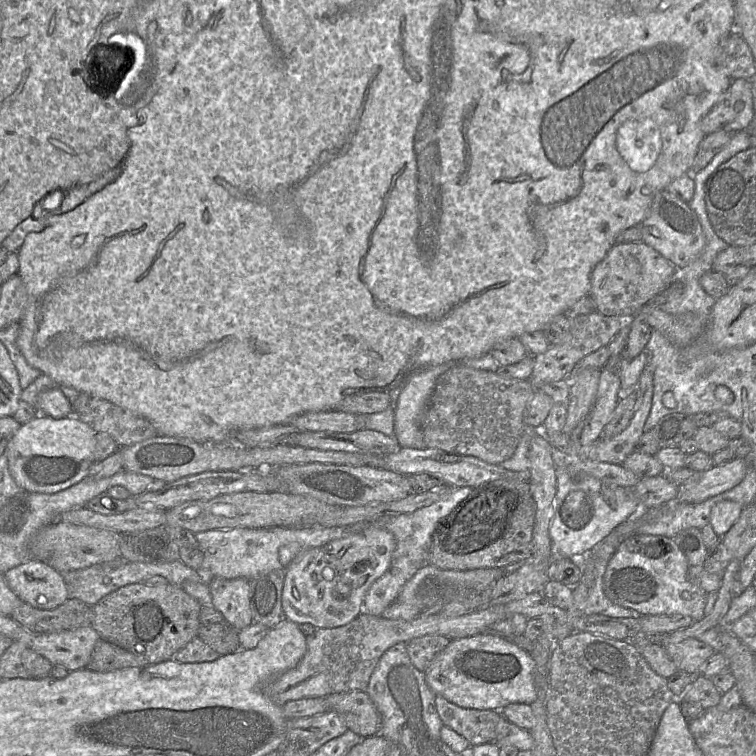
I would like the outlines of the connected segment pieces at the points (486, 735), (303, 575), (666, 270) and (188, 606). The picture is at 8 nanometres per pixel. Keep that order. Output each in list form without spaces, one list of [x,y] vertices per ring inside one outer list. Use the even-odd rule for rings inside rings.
[[[441,695],[435,696],[435,706],[442,723],[464,737],[471,746],[495,741],[497,724],[503,716],[501,711],[463,708]]]
[[[369,522],[322,546],[306,550],[286,569],[282,590],[282,609],[286,619],[299,625],[312,624],[316,628],[336,628],[349,623],[362,613],[367,591],[390,567],[395,548],[394,535],[383,526]]]
[[[644,242],[615,244],[591,272],[589,296],[601,314],[628,320],[674,282],[676,271],[669,260]]]
[[[144,582],[135,583],[108,594],[92,606],[90,626],[98,632],[102,640],[128,650],[143,660],[145,665],[157,664],[173,658],[180,649],[197,636],[202,625],[199,619],[201,607],[202,605],[182,586],[172,583],[159,586],[149,586]]]

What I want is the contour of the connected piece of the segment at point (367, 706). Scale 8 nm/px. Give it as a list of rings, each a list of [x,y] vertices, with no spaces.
[[[366,691],[334,693],[325,698],[330,710],[344,719],[349,730],[363,738],[380,732],[381,715]]]

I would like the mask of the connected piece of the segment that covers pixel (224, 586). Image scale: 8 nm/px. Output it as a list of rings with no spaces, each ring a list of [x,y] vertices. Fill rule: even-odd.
[[[211,577],[209,581],[209,588],[213,606],[223,614],[225,623],[234,627],[238,631],[253,623],[248,579],[225,579],[220,577]]]

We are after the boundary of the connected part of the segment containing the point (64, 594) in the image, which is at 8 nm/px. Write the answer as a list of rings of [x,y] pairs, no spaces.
[[[36,559],[19,564],[3,575],[18,598],[34,608],[52,610],[70,597],[62,573]]]

